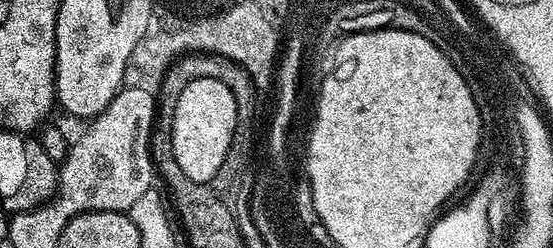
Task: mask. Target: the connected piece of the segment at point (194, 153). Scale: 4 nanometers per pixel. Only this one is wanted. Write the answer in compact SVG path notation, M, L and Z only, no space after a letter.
M209 78L192 79L183 96L175 104L175 120L172 121L171 144L173 160L183 168L193 182L212 183L220 172L235 134L238 109L235 98L227 84Z

